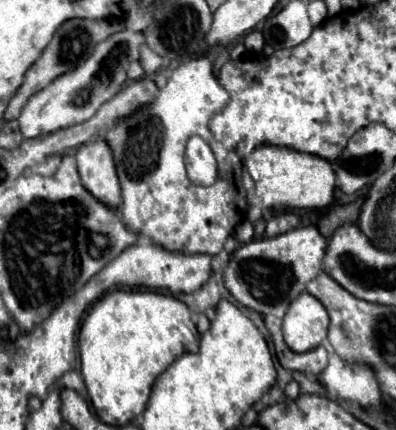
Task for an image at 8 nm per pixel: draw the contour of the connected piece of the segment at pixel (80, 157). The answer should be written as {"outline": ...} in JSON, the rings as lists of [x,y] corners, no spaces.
{"outline":[[[104,140],[84,144],[76,150],[76,164],[82,186],[104,206],[120,208],[120,182],[116,180],[116,168],[112,164],[112,152]]]}

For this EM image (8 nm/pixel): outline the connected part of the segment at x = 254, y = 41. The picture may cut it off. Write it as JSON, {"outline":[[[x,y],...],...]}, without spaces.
{"outline":[[[250,32],[246,38],[244,38],[244,46],[246,50],[252,50],[252,52],[260,52],[262,46],[264,46],[264,40],[262,40],[262,34],[260,32]]]}

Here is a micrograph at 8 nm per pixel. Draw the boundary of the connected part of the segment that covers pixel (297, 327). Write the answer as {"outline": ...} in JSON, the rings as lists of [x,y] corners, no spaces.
{"outline":[[[302,292],[288,308],[282,324],[284,340],[292,352],[308,352],[322,344],[328,332],[326,308],[308,292]]]}

